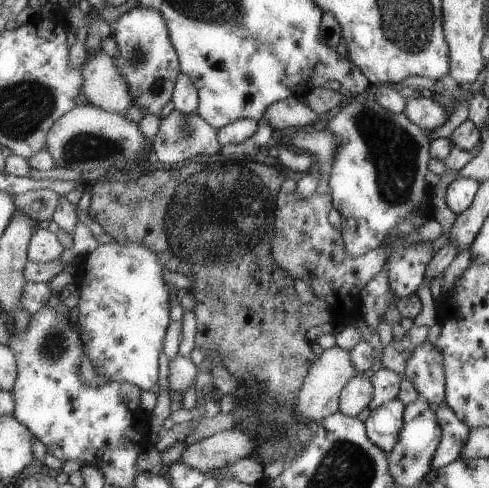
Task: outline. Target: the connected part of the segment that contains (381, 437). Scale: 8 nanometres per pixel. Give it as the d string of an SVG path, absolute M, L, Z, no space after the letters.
M395 398L374 408L364 421L366 435L384 453L389 454L396 443L403 411L404 404Z

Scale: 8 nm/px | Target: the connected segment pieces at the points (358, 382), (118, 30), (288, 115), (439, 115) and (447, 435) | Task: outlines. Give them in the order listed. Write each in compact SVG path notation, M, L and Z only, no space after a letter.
M357 374L342 388L338 399L338 411L355 418L372 397L372 384L363 374Z
M136 6L123 13L113 24L114 40L120 55L115 57L115 66L129 83L132 104L141 108L145 115L159 117L159 112L173 95L174 84L179 76L178 53L170 43L169 32L162 13L158 10Z
M287 97L267 106L262 116L272 130L283 130L283 128L299 129L303 126L311 126L319 117L317 113L309 108L306 103L301 102L298 97Z
M406 93L404 109L405 116L419 128L434 130L448 119L446 110L431 97L413 98Z
M447 405L431 406L441 428L438 448L431 460L430 470L438 469L460 456L462 444L467 440L470 429L452 413Z

